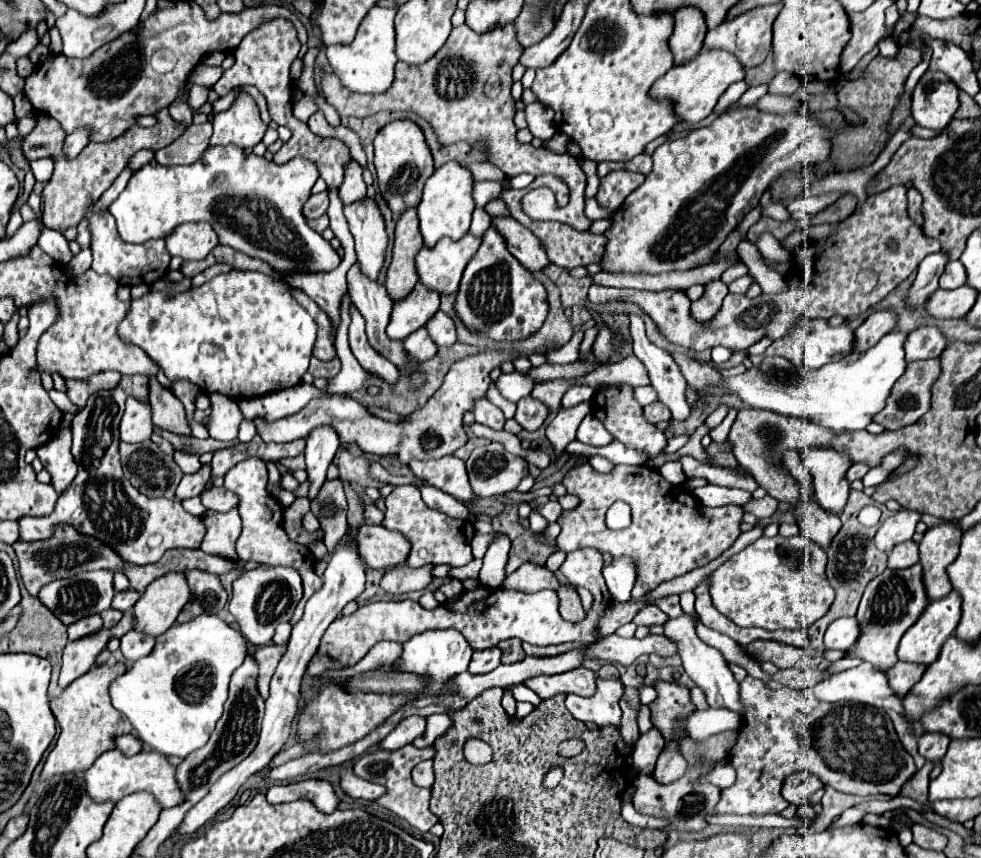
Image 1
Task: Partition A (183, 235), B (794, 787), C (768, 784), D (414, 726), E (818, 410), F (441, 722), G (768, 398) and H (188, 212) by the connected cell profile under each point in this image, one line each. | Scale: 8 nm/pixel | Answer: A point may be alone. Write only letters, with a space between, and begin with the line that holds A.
A
B
C
D
E G
F
H

